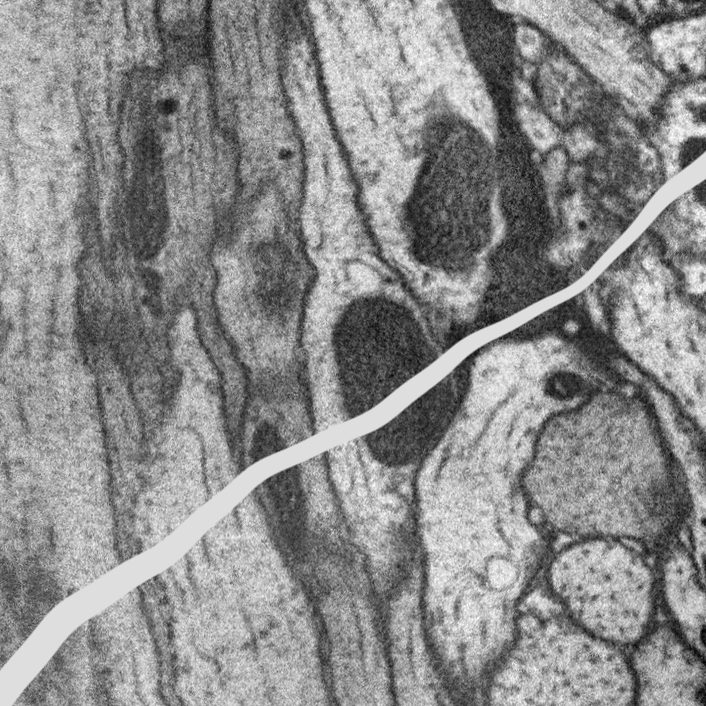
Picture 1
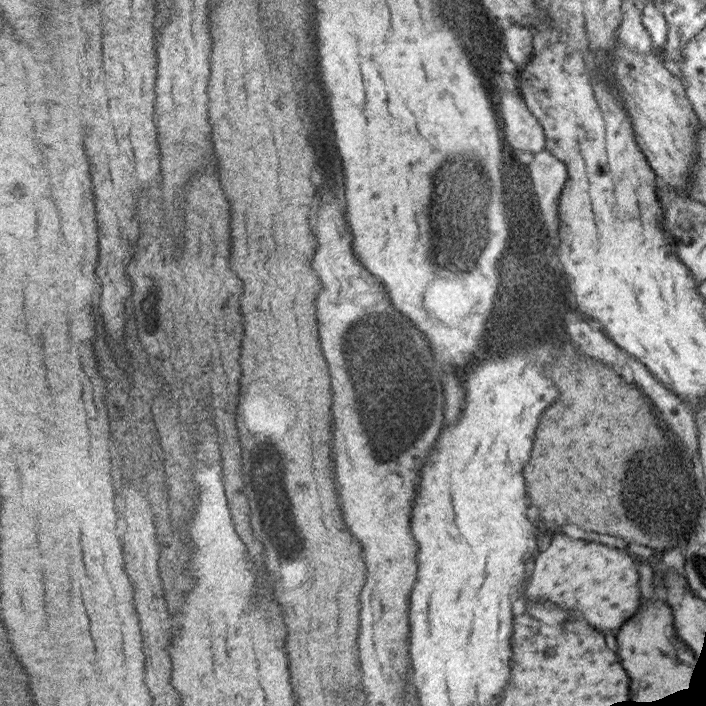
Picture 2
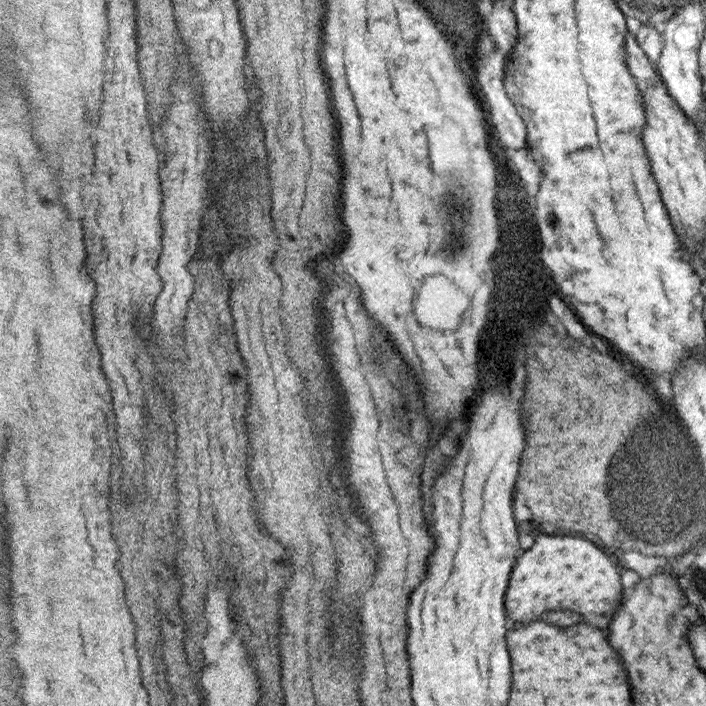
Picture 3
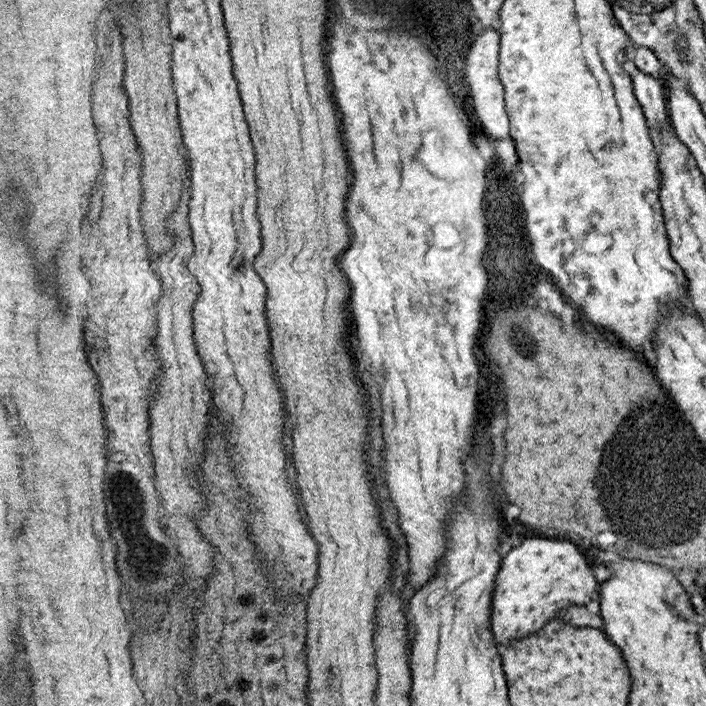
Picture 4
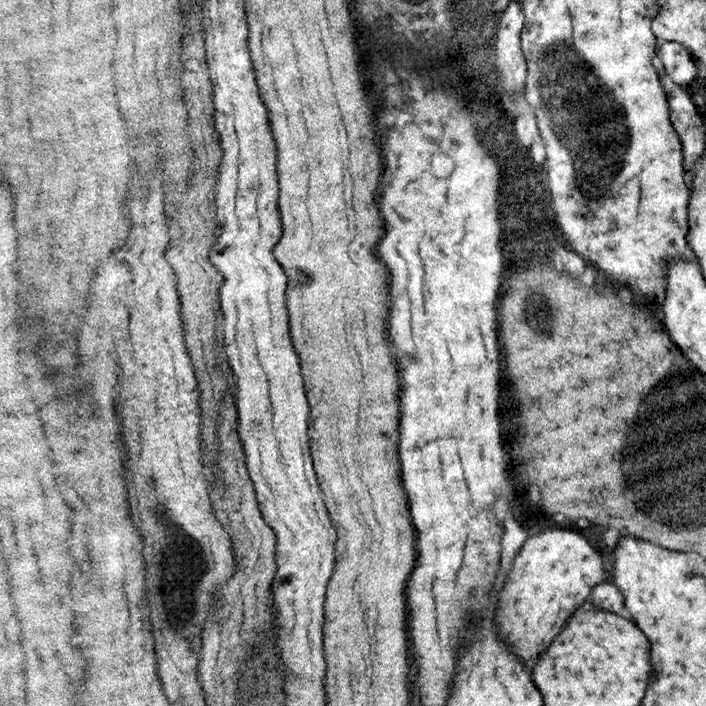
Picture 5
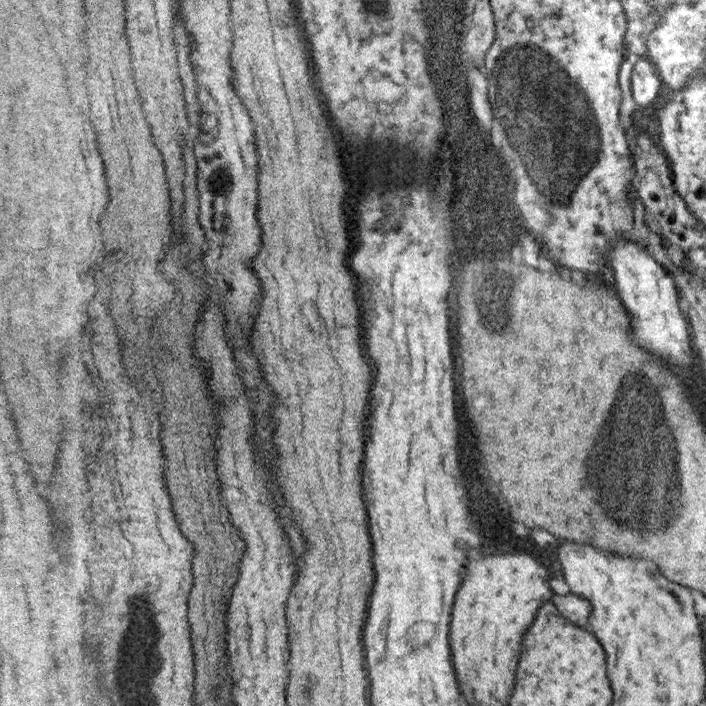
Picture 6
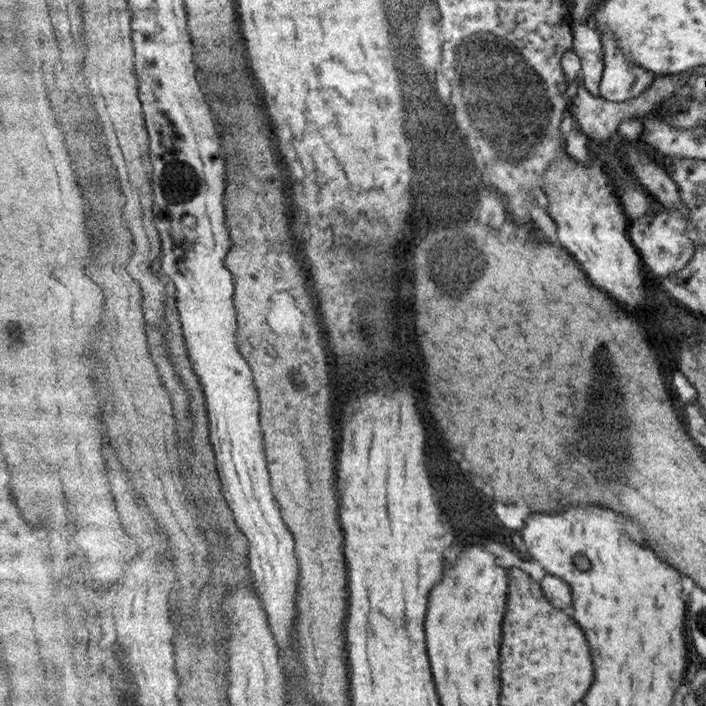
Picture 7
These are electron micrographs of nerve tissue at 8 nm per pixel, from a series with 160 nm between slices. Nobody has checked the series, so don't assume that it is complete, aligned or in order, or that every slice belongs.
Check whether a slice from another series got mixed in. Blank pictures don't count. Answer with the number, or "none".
none

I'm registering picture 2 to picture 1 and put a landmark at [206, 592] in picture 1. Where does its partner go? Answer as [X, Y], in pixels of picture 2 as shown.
[199, 582]

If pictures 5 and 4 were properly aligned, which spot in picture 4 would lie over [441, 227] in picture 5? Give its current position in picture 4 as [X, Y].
[411, 240]

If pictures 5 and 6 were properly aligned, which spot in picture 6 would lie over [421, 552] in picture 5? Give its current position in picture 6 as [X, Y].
[390, 565]

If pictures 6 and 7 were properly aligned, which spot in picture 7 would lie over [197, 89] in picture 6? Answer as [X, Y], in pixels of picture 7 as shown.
[159, 90]

